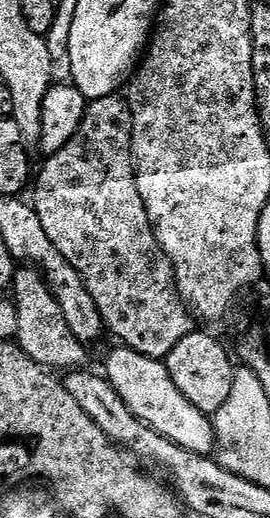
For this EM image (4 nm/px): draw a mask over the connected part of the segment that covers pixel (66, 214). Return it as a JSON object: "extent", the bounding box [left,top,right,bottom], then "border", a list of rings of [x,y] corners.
{"extent":[33,96,197,360],"border":[[[112,96],[88,101],[83,123],[79,125],[79,130],[73,136],[73,140],[69,140],[69,144],[65,144],[65,148],[61,148],[57,153],[50,155],[46,159],[47,163],[40,170],[38,167],[37,177],[33,182],[33,190],[35,186],[33,205],[37,216],[41,220],[41,228],[45,228],[45,236],[49,236],[49,240],[53,240],[53,248],[57,252],[61,252],[61,256],[65,256],[65,260],[69,264],[73,264],[73,268],[81,276],[81,280],[85,284],[89,296],[93,296],[93,304],[97,306],[97,312],[103,317],[104,327],[110,333],[112,330],[123,341],[120,343],[126,349],[133,352],[141,352],[141,356],[166,360],[169,352],[173,352],[173,348],[177,348],[177,344],[181,344],[181,340],[185,340],[185,336],[192,334],[196,329],[197,322],[191,311],[187,309],[182,298],[180,298],[178,290],[172,288],[170,285],[167,285],[168,287],[147,286],[147,270],[154,268],[155,257],[158,259],[161,251],[158,242],[155,240],[155,230],[151,227],[149,216],[145,212],[145,204],[141,200],[141,192],[137,192],[135,160],[131,156],[131,112],[128,103],[124,99],[122,102],[121,99],[122,97]]]}

